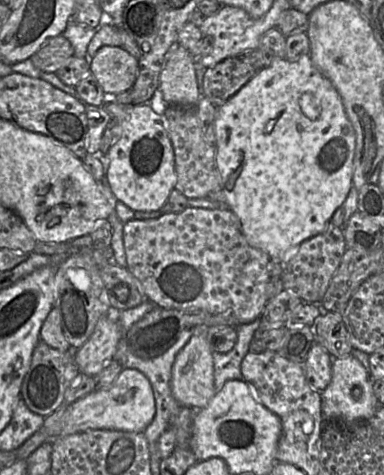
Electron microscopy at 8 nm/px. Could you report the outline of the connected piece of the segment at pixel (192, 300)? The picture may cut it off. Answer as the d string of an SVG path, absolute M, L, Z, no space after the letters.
M187 207L178 213L165 213L158 218L146 220L130 220L123 225L123 244L127 260L127 269L138 280L148 301L165 309L202 309L211 314L230 313L238 324L245 324L259 319L267 302L267 284L270 280L268 263L271 256L264 250L252 246L244 234L242 224L237 215L230 209L204 209Z

